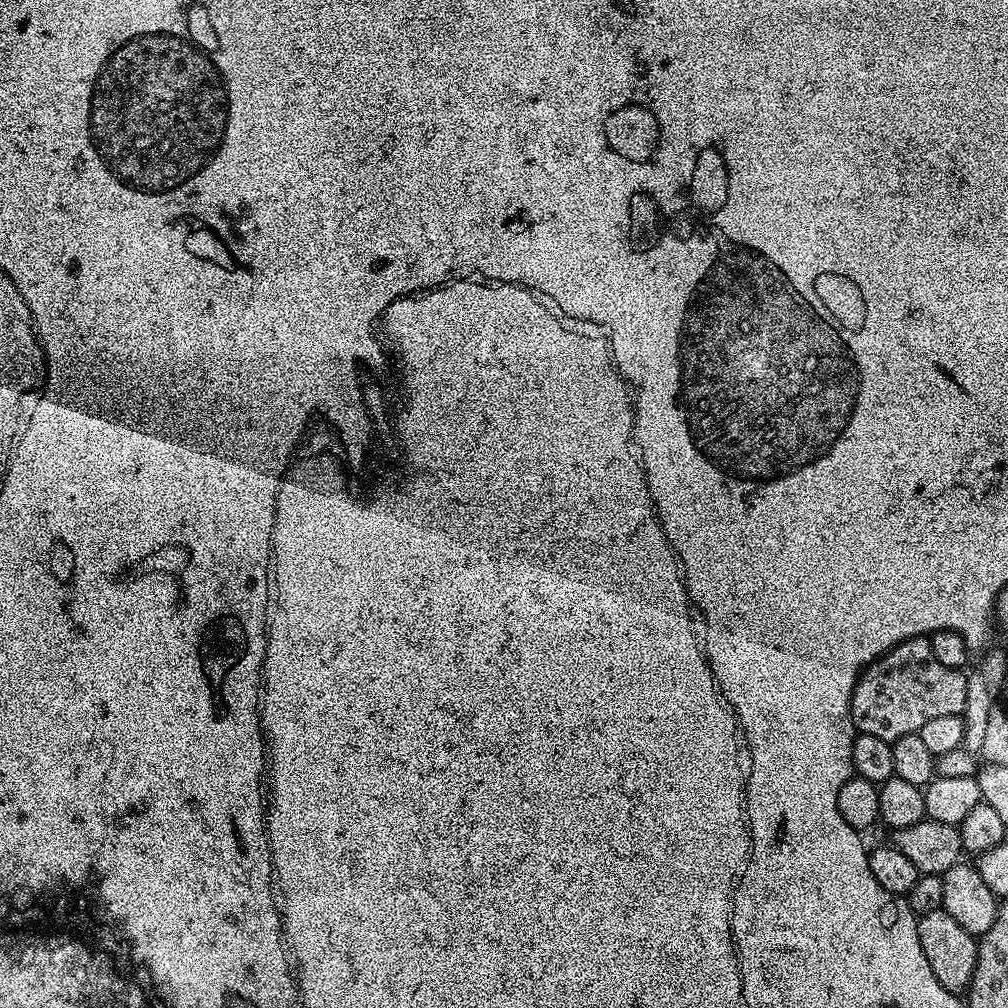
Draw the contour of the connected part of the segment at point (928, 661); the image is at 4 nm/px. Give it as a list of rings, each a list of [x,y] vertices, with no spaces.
[[[915,636],[869,664],[861,672],[852,695],[852,721],[857,733],[874,734],[889,742],[939,718],[942,714],[961,714],[966,706],[967,675],[961,669],[944,666],[935,658],[927,636]]]

